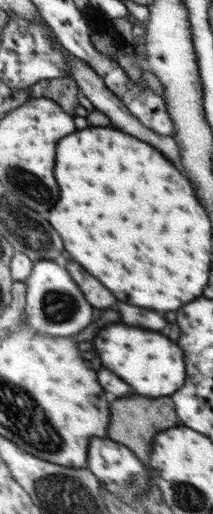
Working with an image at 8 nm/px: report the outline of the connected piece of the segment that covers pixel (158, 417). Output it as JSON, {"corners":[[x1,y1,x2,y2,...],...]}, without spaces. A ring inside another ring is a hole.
{"corners":[[130,395,130,397,116,399,110,409,112,409,112,419,108,425,109,438,131,449,145,465,146,471,149,471,150,443,154,435,158,431,180,425,171,396,148,399,142,395]]}

